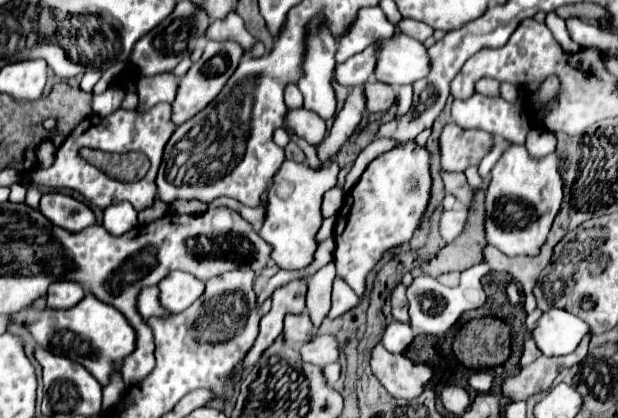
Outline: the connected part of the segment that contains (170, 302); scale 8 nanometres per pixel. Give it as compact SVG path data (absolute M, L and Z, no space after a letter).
M173 271L159 283L159 289L161 289L161 305L171 313L181 313L193 301L197 301L199 295L203 295L205 283L189 273Z

